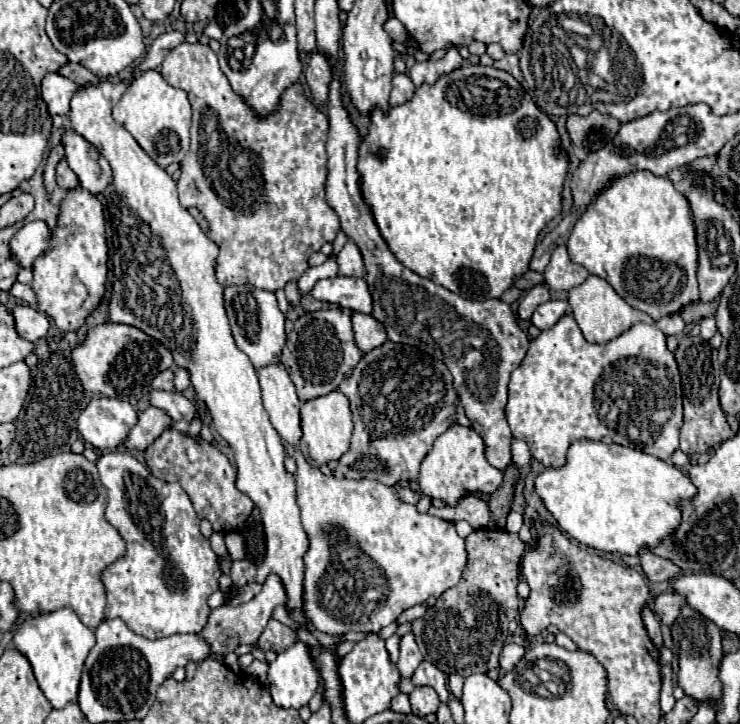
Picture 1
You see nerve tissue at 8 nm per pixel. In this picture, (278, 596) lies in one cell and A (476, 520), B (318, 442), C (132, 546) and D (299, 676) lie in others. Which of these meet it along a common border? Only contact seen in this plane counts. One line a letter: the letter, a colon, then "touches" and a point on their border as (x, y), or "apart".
A: apart
B: apart
C: touches (207, 622)
D: apart

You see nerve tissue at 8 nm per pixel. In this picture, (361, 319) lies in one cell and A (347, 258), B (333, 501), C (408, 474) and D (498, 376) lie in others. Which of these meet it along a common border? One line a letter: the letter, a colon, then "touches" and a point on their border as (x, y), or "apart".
A: apart
B: apart
C: touches (374, 348)
D: touches (381, 324)

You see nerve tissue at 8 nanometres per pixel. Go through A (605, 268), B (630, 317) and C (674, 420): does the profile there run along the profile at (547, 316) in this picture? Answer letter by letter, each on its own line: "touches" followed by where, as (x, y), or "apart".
A: apart
B: touches (568, 305)
C: touches (556, 322)

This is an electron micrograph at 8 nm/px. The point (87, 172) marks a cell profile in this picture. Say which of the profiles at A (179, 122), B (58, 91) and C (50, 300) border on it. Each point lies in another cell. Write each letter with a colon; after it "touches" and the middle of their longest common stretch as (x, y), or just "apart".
A: apart
B: apart
C: touches (87, 190)

